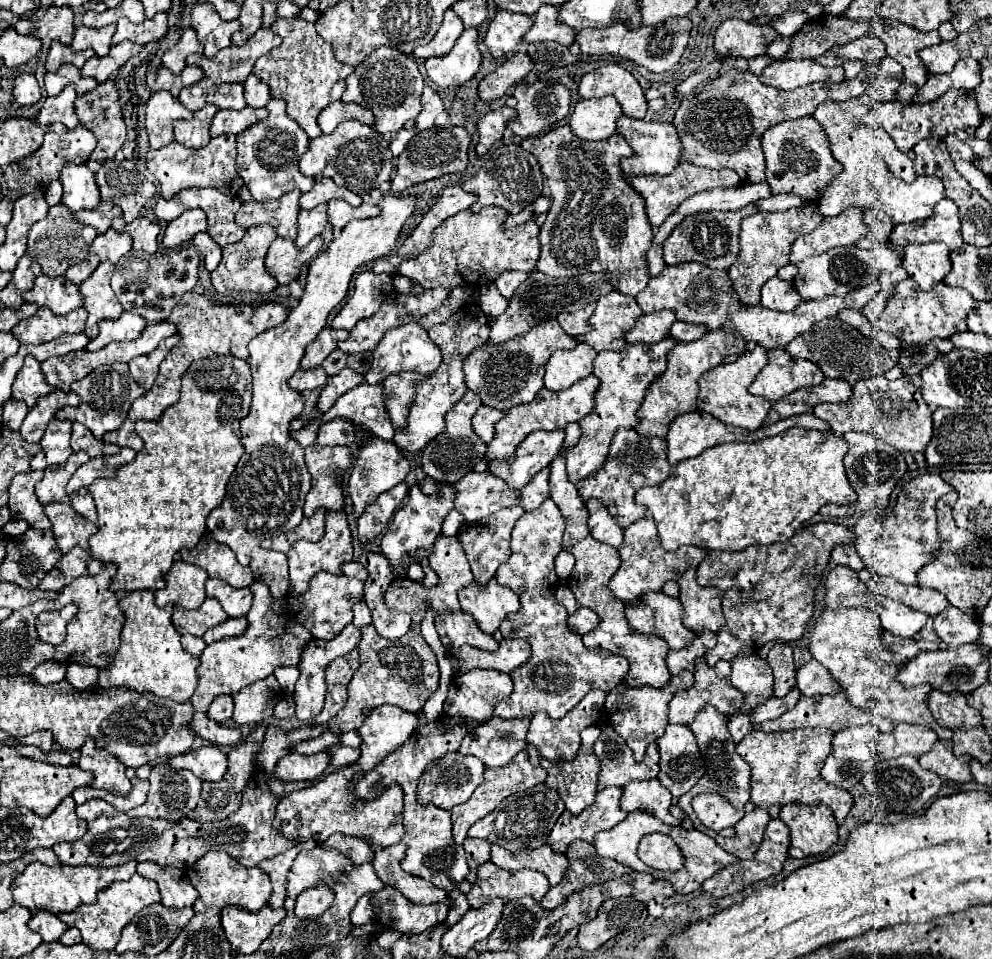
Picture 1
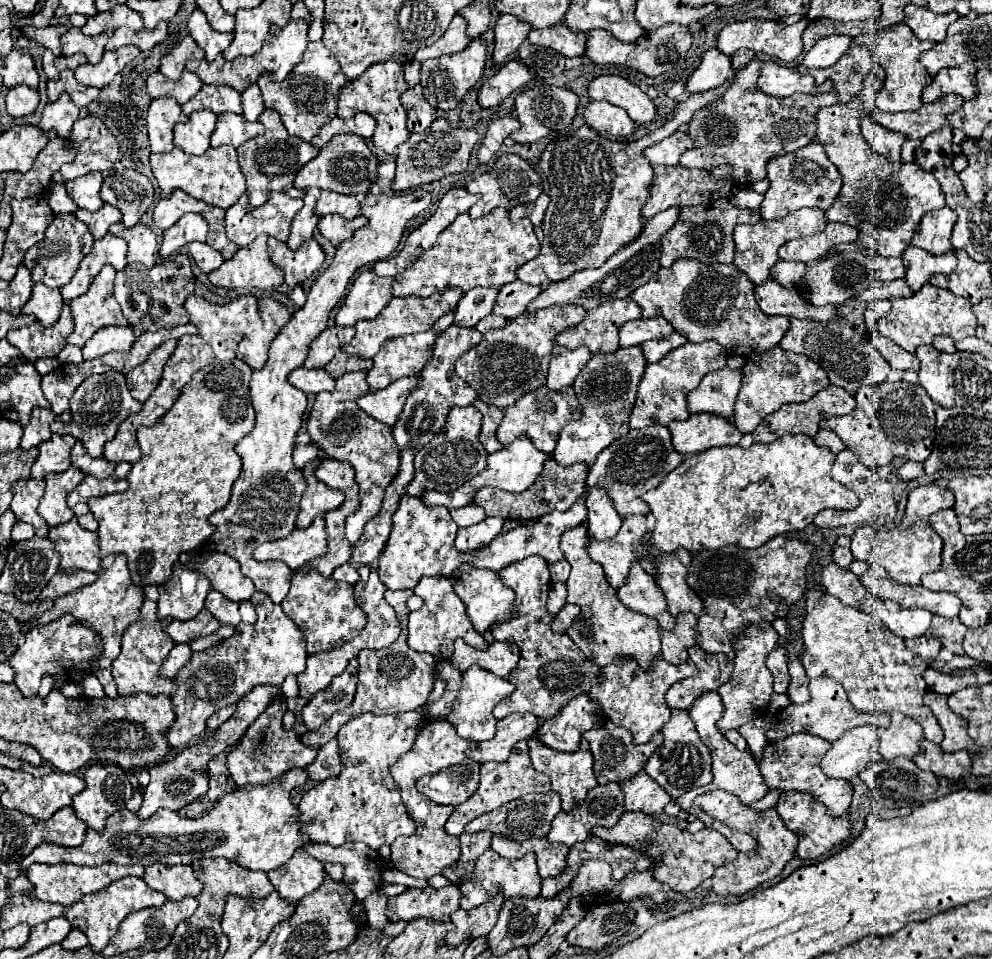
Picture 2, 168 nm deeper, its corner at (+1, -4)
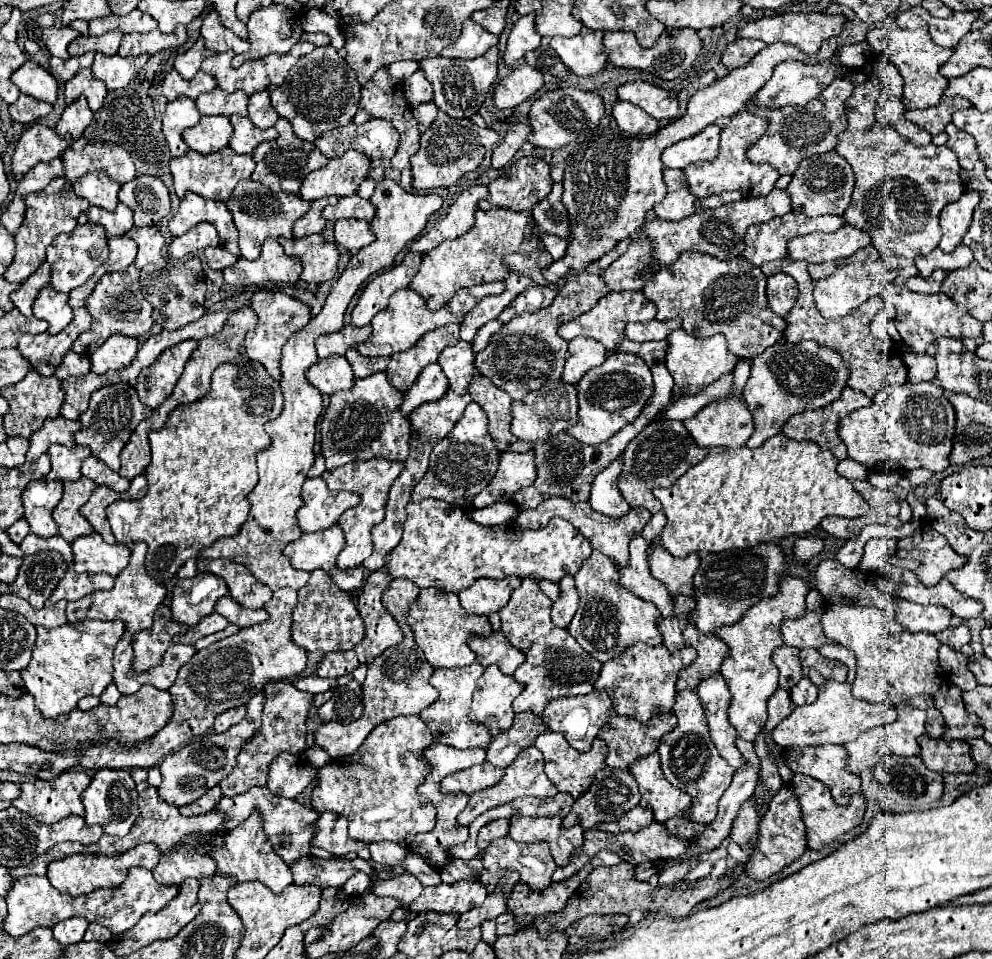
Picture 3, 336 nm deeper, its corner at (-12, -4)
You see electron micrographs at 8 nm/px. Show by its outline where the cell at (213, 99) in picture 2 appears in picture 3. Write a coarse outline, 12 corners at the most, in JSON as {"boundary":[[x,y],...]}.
{"boundary":[[219,87],[199,95],[201,115],[247,115],[249,97]]}

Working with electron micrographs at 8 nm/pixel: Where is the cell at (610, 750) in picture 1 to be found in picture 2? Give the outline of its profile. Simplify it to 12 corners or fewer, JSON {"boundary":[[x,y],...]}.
{"boundary":[[602,719],[584,733],[600,785],[644,769],[662,743],[658,731],[644,745]]}

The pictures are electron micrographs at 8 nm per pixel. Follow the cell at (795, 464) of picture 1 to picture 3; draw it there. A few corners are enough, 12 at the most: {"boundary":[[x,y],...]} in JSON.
{"boundary":[[813,441],[715,447],[655,487],[673,557],[775,543],[867,501]]}

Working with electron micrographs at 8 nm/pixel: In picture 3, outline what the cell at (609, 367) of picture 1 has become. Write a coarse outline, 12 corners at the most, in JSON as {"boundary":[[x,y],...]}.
{"boundary":[[609,353],[577,385],[567,435],[605,443],[641,415],[653,377],[637,355]]}

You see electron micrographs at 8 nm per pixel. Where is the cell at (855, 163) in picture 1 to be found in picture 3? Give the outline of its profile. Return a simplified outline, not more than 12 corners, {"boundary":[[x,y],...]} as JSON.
{"boundary":[[853,75],[835,147],[843,217],[883,259],[917,259],[963,195],[957,155],[887,135],[877,77]]}

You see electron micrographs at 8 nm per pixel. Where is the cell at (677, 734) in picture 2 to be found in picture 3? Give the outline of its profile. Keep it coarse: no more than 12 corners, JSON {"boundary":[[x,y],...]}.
{"boundary":[[695,691],[657,749],[665,779],[709,823],[733,769],[709,737]]}

